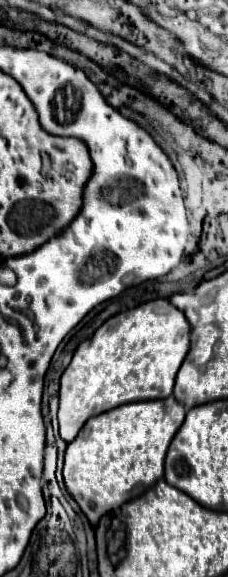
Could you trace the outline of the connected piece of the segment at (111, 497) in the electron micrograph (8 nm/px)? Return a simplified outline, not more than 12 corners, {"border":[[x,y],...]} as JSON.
{"border":[[123,404],[67,446],[93,528],[163,476],[185,406]]}

